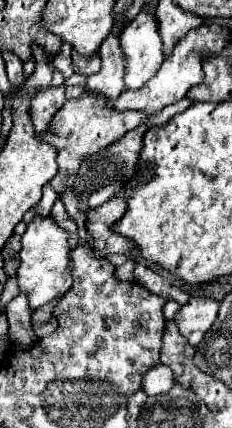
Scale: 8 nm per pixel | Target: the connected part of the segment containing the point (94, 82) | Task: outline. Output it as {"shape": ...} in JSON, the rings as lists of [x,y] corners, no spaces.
{"shape":[[[110,32],[102,42],[98,54],[102,58],[102,70],[98,74],[88,76],[88,88],[92,88],[96,94],[114,100],[126,88],[124,86],[126,58],[122,56],[120,50],[120,36],[116,32]]]}

